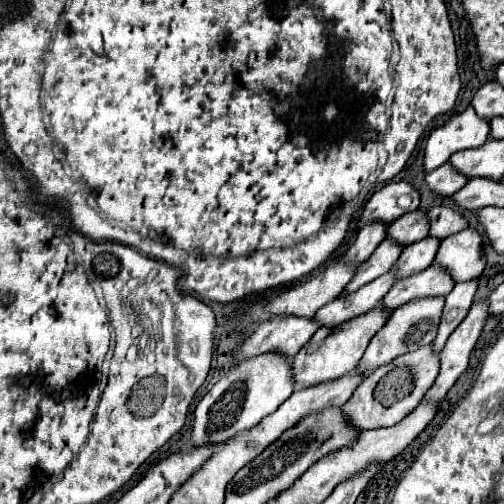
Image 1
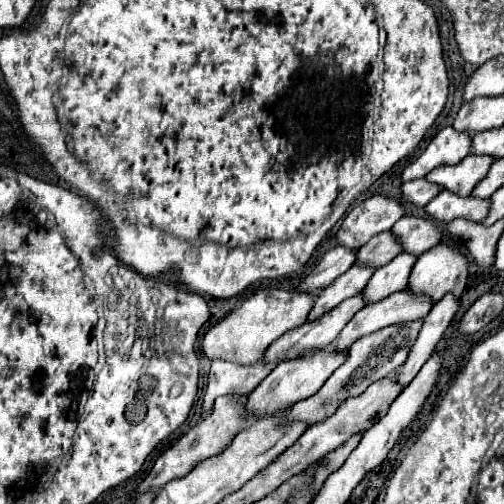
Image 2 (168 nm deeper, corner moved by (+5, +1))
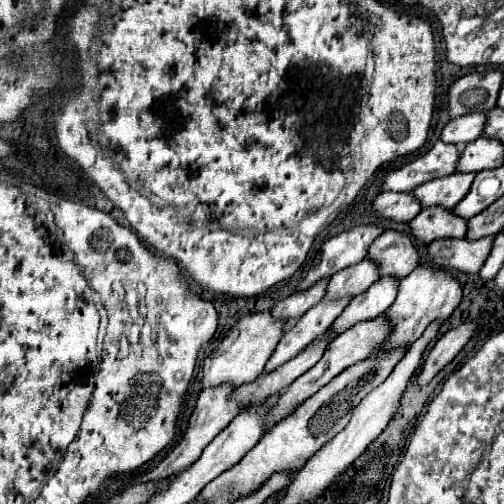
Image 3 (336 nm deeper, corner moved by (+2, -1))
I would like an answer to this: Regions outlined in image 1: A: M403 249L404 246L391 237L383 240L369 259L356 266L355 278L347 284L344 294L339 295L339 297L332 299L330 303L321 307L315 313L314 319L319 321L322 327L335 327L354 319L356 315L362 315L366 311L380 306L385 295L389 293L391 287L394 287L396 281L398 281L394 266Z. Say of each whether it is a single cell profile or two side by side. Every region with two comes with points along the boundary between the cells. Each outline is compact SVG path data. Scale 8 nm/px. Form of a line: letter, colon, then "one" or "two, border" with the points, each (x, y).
A: two, border (393, 268), (391, 267), (359, 288), (345, 292)

